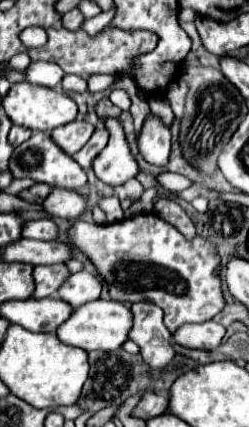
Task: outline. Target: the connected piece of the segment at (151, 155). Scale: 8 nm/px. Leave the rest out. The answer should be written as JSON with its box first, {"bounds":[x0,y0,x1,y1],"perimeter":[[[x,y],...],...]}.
{"bounds":[138,114,170,168],"perimeter":[[[152,114],[146,118],[146,128],[142,130],[140,138],[138,138],[138,150],[144,156],[146,162],[166,168],[168,160],[170,160],[170,130],[166,126],[162,126],[162,122],[158,118],[154,118]]]}

